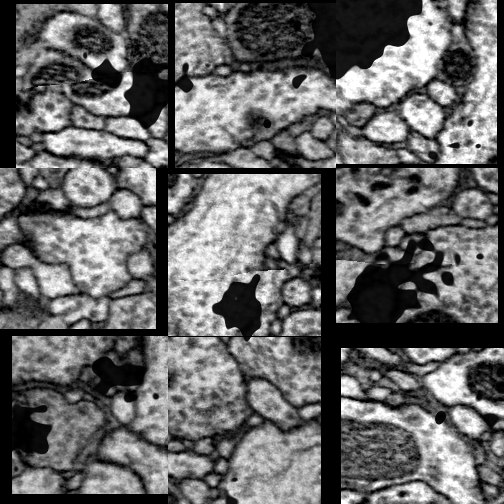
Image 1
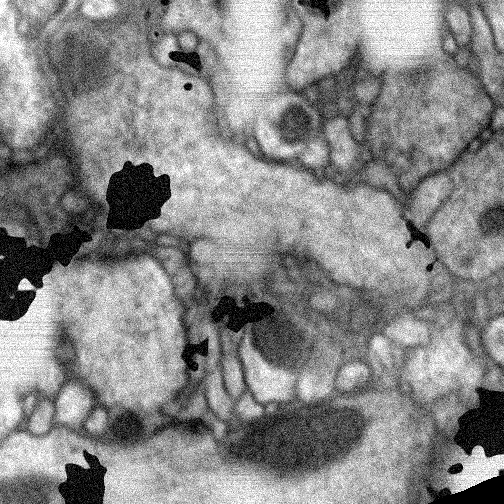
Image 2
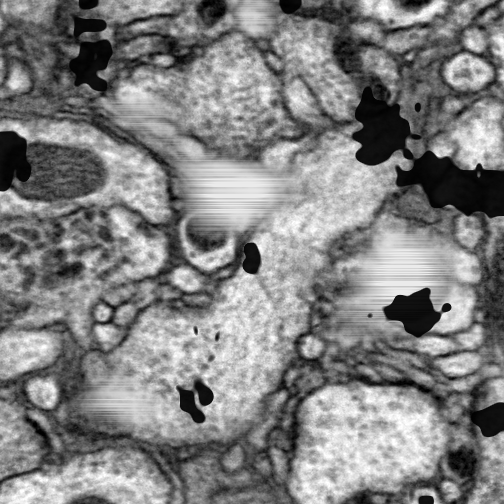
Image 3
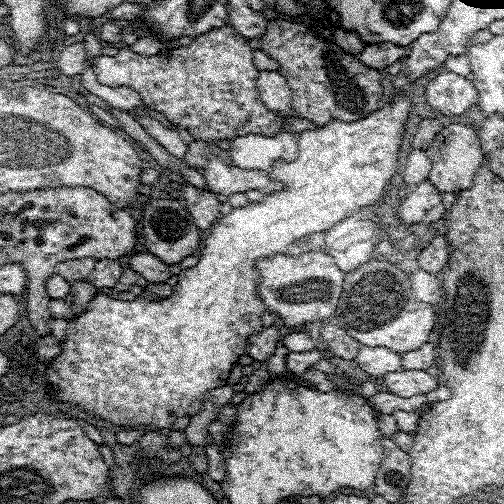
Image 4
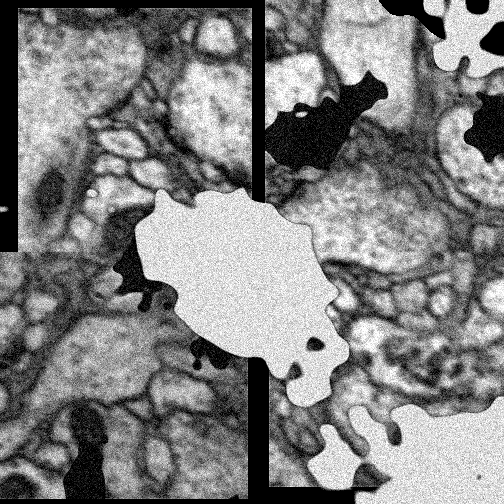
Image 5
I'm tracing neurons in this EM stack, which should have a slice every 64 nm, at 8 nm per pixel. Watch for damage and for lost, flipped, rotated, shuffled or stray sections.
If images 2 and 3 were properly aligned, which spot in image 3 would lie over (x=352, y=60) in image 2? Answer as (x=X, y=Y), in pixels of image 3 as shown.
(x=158, y=157)

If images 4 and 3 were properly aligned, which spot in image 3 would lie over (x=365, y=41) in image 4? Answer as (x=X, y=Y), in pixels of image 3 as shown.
(x=377, y=30)

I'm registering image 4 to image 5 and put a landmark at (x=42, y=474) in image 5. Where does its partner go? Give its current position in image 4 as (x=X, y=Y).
(x=376, y=35)

